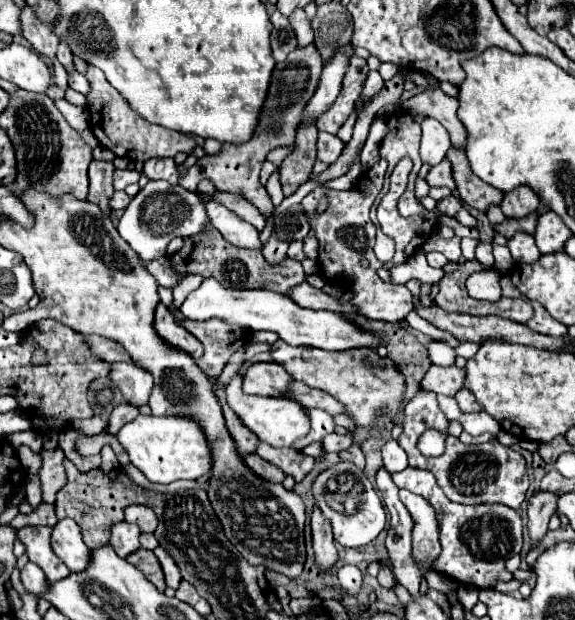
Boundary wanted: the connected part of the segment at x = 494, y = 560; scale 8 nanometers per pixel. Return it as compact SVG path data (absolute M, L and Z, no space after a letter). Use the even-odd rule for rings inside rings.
M407 467L399 473L391 475L393 483L397 487L409 489L411 493L417 493L425 497L437 515L439 525L439 541L441 541L441 553L433 561L433 569L437 573L447 575L449 579L465 585L475 585L479 589L493 587L497 581L511 581L513 575L505 569L505 561L513 555L521 553L523 547L523 523L515 509L505 505L457 505L445 499L445 493L441 487L437 487L437 481L429 471Z

